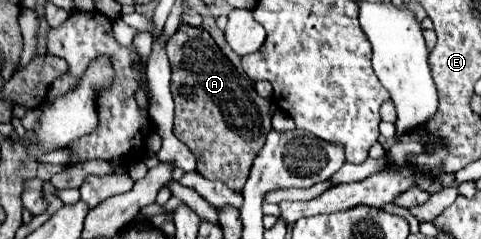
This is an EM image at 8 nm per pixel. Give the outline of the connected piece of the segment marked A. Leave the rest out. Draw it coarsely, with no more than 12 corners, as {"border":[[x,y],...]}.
{"border":[[205,29],[167,41],[175,137],[241,193],[273,103]]}

